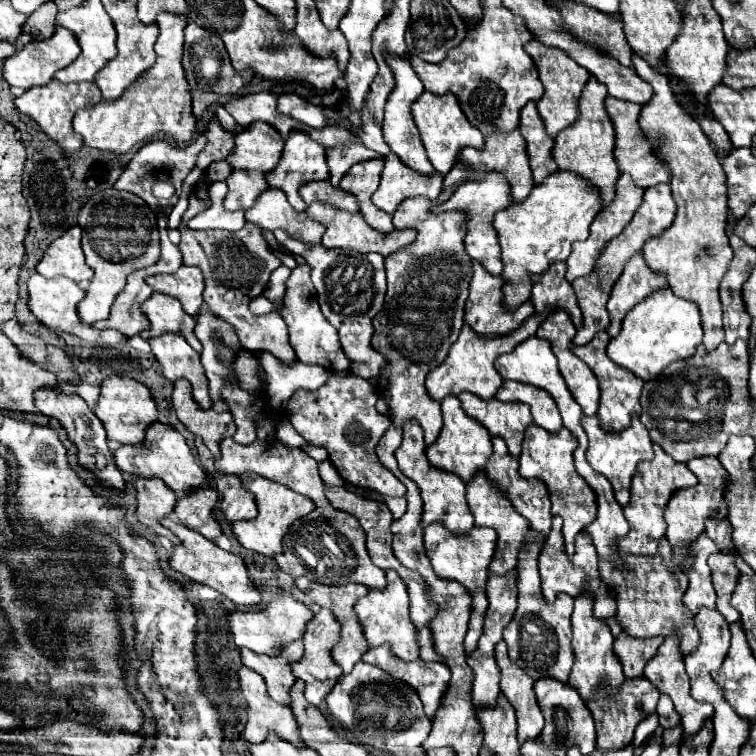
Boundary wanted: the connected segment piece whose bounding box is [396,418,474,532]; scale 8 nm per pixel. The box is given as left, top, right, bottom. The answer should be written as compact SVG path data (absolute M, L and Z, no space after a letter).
M410 418L410 422L406 422L402 426L404 430L404 438L402 444L396 450L396 460L400 470L418 484L420 492L422 492L422 500L424 500L424 518L422 518L422 526L432 524L434 520L442 518L444 526L452 532L468 532L474 528L474 518L472 512L468 510L468 502L466 502L466 484L462 478L456 478L456 474L444 474L444 470L434 470L434 466L428 462L426 458L426 446L424 446L424 432L420 430L420 424Z

